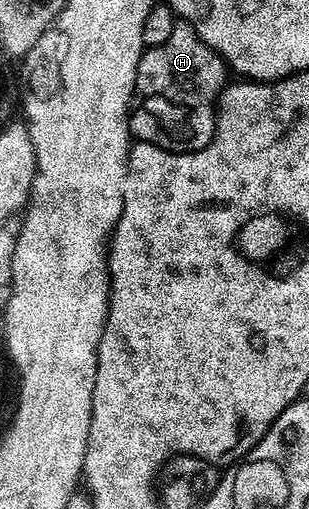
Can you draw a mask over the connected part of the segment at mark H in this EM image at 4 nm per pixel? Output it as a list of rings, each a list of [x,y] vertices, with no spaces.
[[[182,20],[176,21],[172,34],[169,35],[169,40],[165,40],[165,44],[157,44],[144,49],[143,54],[139,57],[137,64],[137,76],[135,77],[135,93],[131,96],[131,109],[127,120],[127,127],[131,129],[132,139],[140,142],[148,142],[154,146],[160,146],[172,152],[182,152],[185,150],[203,150],[211,142],[211,138],[215,135],[215,112],[217,109],[217,99],[222,92],[224,86],[228,85],[229,67],[210,46],[206,46],[197,36],[195,29],[188,22]]]

